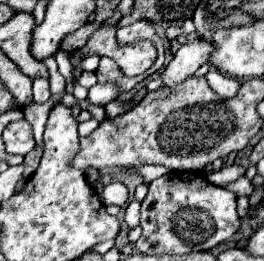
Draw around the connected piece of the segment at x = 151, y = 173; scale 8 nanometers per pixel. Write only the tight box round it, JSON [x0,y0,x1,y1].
[135,166,171,182]

